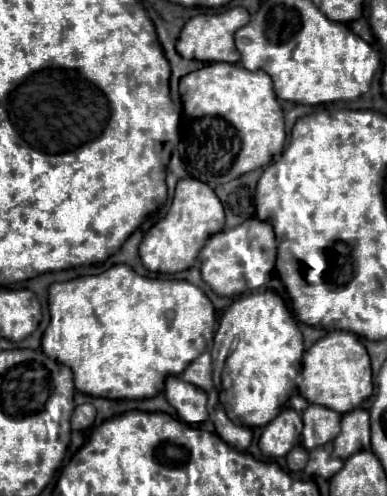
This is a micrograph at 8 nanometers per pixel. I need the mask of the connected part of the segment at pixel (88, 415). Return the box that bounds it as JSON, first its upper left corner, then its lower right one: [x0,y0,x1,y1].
[72,404,96,430]

